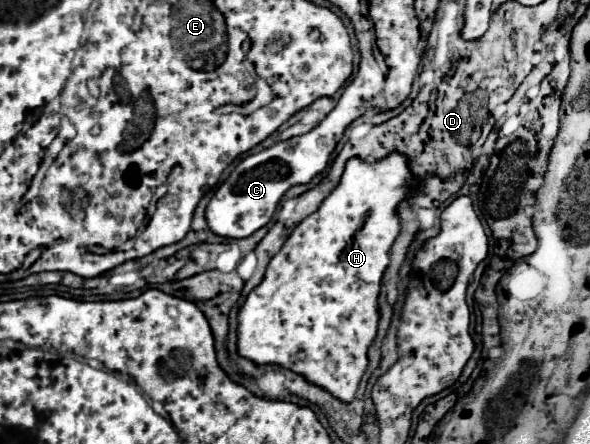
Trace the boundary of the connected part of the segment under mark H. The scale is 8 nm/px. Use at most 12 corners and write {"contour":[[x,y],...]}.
{"contour":[[353,156],[237,314],[237,352],[351,402],[421,188]]}

